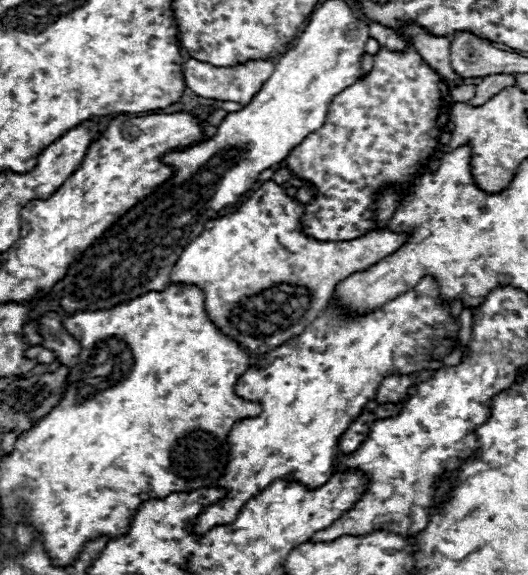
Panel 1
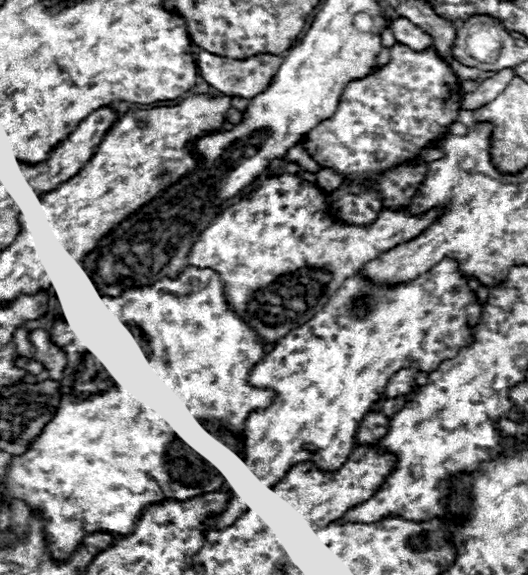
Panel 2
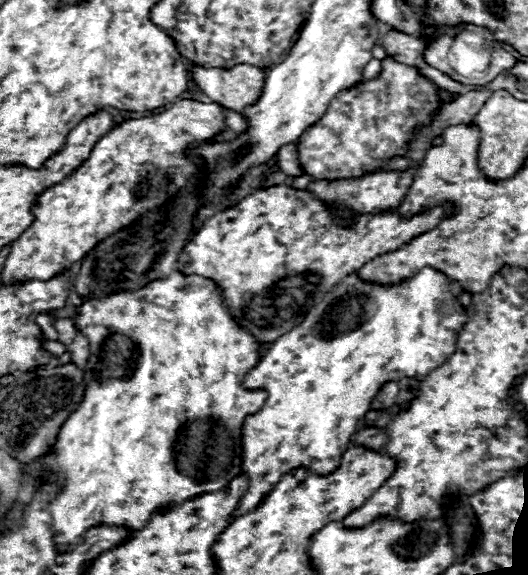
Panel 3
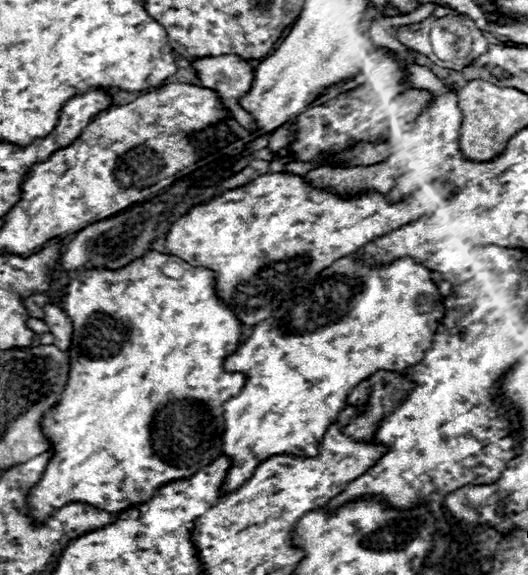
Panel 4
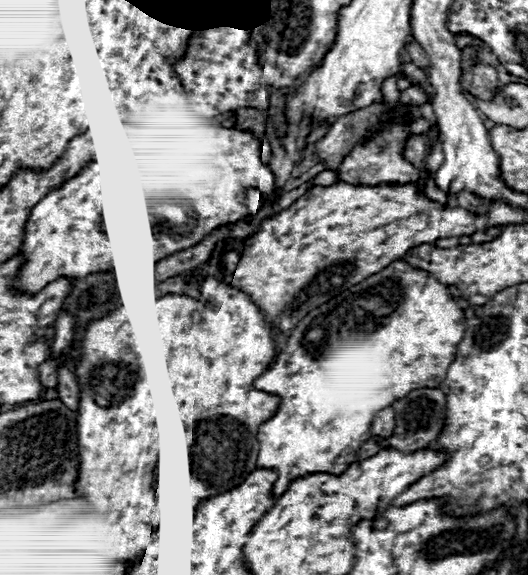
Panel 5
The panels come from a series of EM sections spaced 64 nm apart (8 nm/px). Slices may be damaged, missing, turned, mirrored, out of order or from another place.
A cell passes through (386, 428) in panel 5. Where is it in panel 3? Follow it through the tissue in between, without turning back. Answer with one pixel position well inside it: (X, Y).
(386, 399)

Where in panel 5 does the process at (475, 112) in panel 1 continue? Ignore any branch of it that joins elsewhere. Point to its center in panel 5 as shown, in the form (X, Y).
(527, 157)

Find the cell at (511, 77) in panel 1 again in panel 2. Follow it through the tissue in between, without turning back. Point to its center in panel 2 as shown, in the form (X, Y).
(490, 88)

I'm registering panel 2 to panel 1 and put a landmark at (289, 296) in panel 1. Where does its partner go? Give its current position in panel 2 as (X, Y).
(301, 287)

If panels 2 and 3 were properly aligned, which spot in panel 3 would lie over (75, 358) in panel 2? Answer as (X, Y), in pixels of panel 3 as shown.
(92, 345)

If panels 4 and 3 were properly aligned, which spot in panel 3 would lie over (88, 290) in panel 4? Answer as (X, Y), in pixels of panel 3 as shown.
(108, 307)

